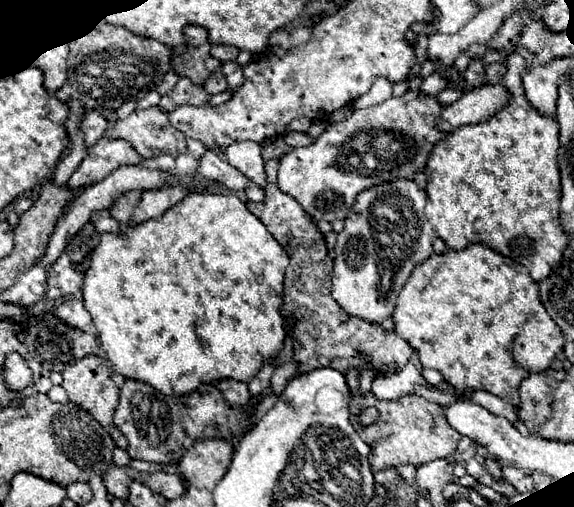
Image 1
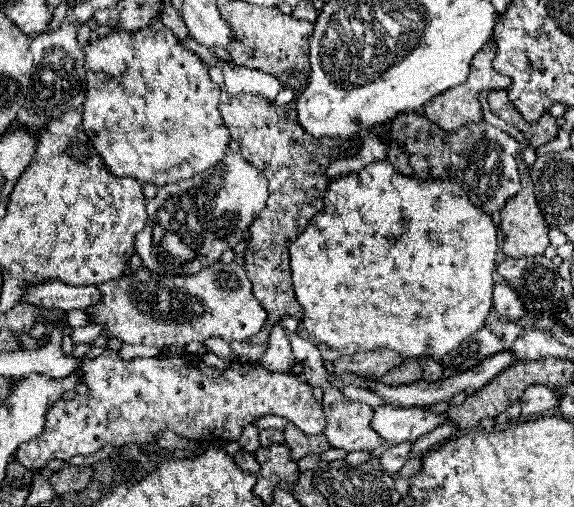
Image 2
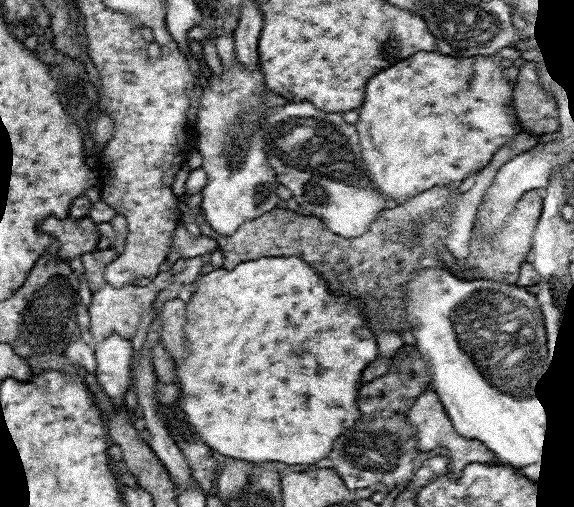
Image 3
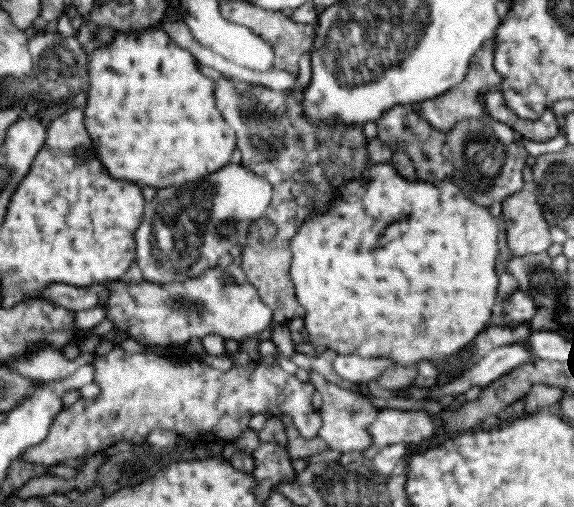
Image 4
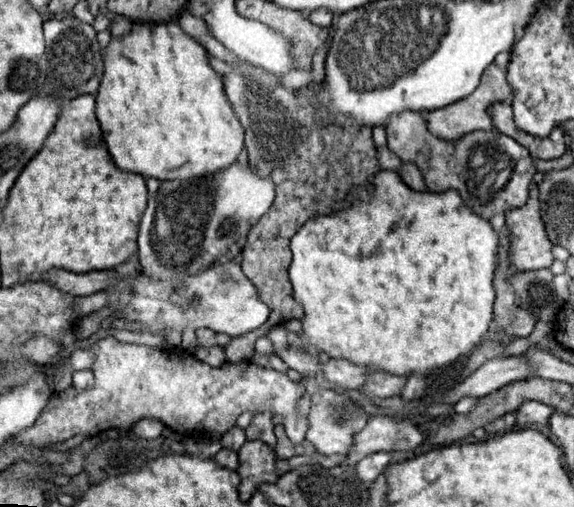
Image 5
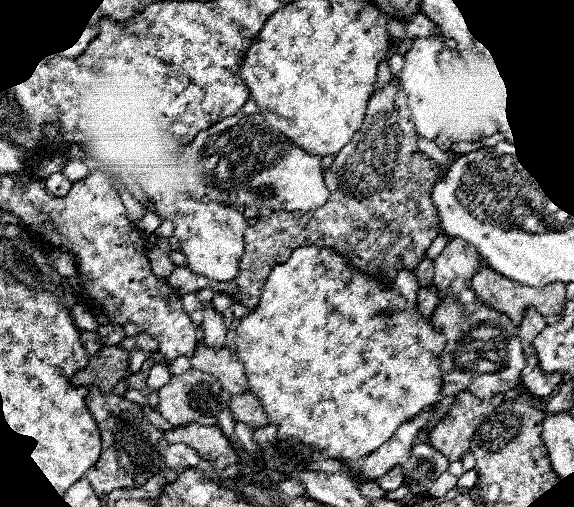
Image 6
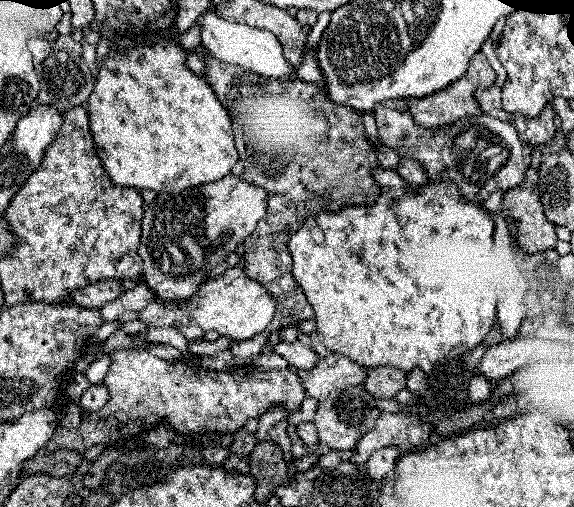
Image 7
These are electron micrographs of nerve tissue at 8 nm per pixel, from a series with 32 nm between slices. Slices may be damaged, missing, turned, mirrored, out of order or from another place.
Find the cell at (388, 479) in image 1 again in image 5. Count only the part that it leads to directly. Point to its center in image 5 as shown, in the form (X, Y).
(322, 18)

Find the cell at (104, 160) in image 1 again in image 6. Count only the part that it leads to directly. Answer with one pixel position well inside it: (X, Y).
(211, 444)

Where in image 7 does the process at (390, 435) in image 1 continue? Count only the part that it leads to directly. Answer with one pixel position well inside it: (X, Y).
(248, 10)

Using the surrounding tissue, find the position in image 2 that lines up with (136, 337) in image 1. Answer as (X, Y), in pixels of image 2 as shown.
(460, 251)

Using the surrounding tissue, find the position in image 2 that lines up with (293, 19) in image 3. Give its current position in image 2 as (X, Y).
(52, 251)

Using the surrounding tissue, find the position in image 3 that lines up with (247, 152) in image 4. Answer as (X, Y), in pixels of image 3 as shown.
(389, 215)

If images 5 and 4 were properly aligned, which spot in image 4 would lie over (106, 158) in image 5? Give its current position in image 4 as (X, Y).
(100, 171)

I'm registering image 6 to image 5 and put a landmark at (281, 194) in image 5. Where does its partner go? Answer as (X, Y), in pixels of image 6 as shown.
(328, 210)

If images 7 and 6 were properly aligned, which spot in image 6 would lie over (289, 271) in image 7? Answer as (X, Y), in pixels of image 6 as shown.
(274, 266)

